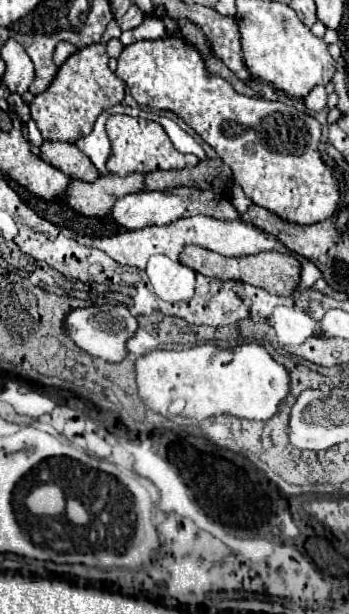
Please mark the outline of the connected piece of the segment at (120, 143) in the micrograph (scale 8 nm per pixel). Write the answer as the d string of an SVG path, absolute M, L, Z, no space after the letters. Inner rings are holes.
M112 115L106 123L106 131L112 143L112 155L106 167L114 175L126 177L130 173L152 173L158 169L184 169L184 167L194 167L200 163L198 157L176 151L166 131L154 121L146 121L146 119L138 119L130 115Z

